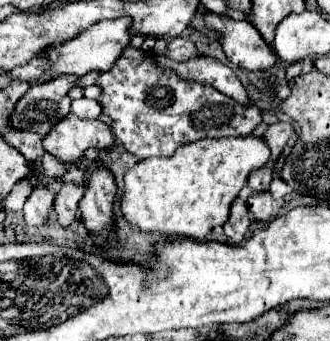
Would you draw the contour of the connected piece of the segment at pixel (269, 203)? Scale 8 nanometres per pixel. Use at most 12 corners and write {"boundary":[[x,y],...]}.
{"boundary":[[266,191],[250,195],[248,209],[258,221],[272,221],[280,203]]}

